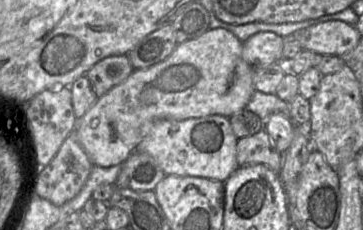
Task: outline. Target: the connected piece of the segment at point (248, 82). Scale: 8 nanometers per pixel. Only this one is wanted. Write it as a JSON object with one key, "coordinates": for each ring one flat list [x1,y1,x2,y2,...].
{"coordinates":[[209,29,195,39,177,44,165,60,146,69,135,69,122,83,99,97,95,104,77,119,74,129,93,166,109,167,125,162,151,130,155,120,184,120,210,115,229,118,245,109,255,92,255,87,252,66,242,57,242,43,226,29]]}

